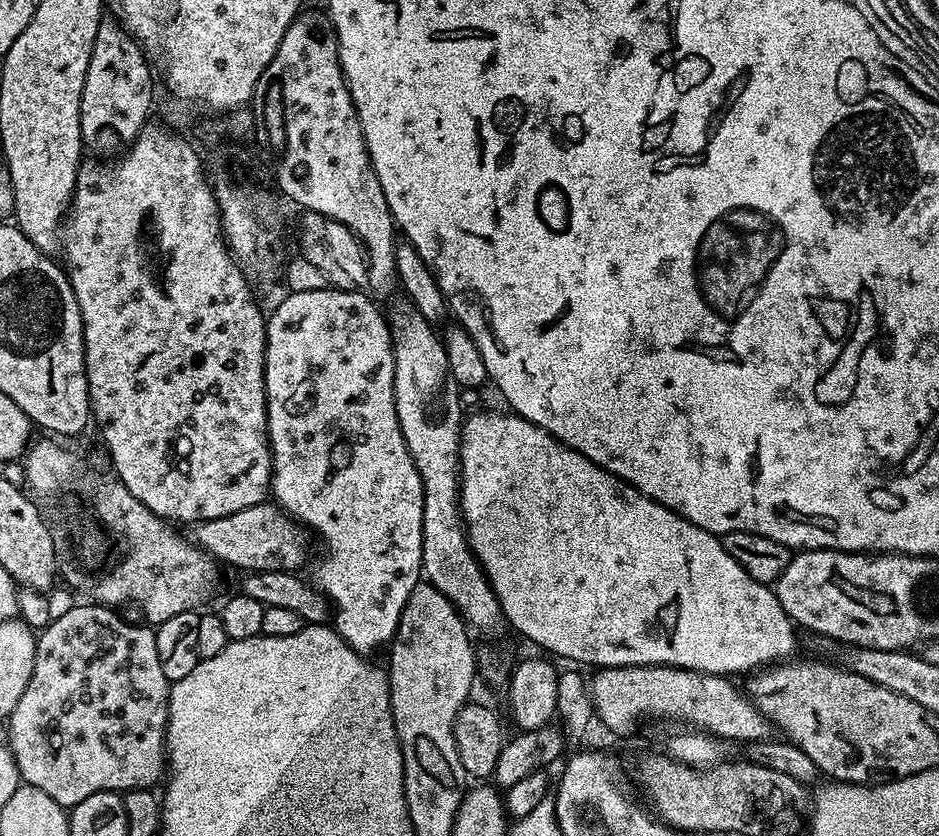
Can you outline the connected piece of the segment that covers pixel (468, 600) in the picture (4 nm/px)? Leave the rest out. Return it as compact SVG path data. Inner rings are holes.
M407 298L400 300L393 299L392 305L386 308L386 319L388 327L392 329L392 353L394 354L394 406L398 414L398 426L402 430L402 438L406 442L406 450L410 454L410 458L414 462L414 466L418 470L418 478L422 478L422 562L420 570L423 579L427 583L432 584L436 589L451 602L460 614L460 619L473 633L481 632L484 636L496 636L503 628L506 628L504 619L504 611L498 602L498 598L494 594L492 584L488 581L488 575L484 573L484 567L476 561L476 556L472 552L472 547L468 545L468 529L464 526L464 512L460 508L460 429L462 427L462 415L460 416L460 396L458 385L452 379L450 374L450 362L446 358L446 350L444 349L444 341L433 330L433 325L429 323L419 310Z

